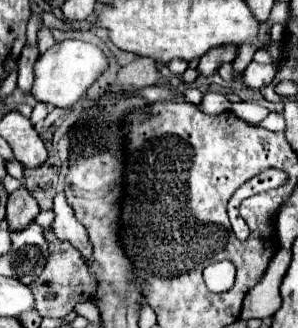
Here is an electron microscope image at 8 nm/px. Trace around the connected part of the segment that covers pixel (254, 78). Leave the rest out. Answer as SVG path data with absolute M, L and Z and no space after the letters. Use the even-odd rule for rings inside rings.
M252 61L246 71L242 73L242 83L246 87L252 87L252 89L262 89L264 85L272 83L276 75L276 67L274 65L260 65L256 61Z

